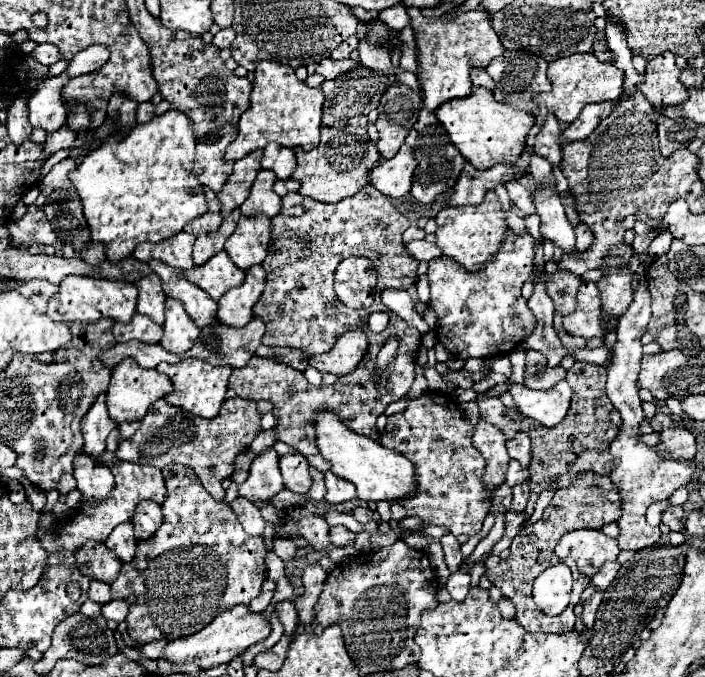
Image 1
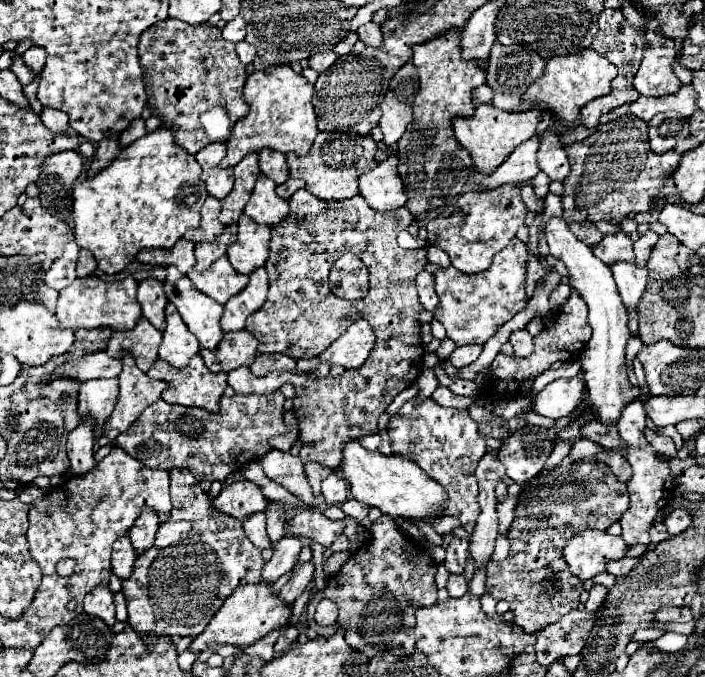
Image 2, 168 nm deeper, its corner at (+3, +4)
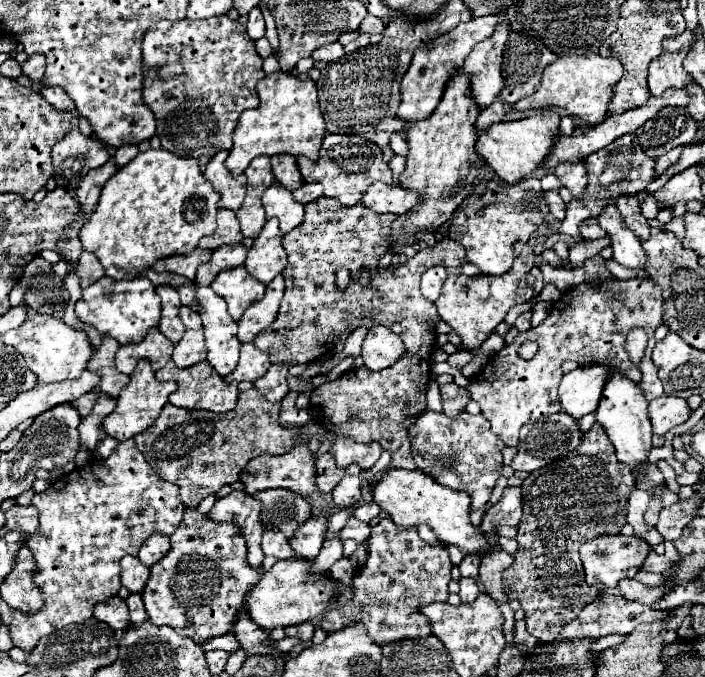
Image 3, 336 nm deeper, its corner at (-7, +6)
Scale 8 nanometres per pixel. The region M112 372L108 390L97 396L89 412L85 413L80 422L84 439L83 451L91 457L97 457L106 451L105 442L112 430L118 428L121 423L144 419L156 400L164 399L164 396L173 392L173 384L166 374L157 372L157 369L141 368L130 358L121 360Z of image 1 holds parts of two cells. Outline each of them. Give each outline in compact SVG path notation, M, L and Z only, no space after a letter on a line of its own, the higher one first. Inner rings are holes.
M125 358L112 369L111 382L106 390L106 406L110 419L119 426L121 423L140 421L148 415L156 400L164 399L173 392L173 384L166 374L157 369L141 368L135 360Z
M106 393L97 396L89 412L83 416L80 427L84 439L84 453L91 457L102 455L106 451L107 436L119 427L110 419L106 406Z

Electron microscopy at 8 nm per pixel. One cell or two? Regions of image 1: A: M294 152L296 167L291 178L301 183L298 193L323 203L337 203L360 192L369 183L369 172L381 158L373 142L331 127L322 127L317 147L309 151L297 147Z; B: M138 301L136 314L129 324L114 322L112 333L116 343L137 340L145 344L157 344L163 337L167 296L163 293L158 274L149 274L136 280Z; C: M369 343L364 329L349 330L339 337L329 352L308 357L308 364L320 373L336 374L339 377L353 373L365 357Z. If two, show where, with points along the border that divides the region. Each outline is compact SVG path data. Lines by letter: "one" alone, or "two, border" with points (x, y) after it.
A: one
B: two, border (136, 313), (142, 313), (161, 325)
C: one

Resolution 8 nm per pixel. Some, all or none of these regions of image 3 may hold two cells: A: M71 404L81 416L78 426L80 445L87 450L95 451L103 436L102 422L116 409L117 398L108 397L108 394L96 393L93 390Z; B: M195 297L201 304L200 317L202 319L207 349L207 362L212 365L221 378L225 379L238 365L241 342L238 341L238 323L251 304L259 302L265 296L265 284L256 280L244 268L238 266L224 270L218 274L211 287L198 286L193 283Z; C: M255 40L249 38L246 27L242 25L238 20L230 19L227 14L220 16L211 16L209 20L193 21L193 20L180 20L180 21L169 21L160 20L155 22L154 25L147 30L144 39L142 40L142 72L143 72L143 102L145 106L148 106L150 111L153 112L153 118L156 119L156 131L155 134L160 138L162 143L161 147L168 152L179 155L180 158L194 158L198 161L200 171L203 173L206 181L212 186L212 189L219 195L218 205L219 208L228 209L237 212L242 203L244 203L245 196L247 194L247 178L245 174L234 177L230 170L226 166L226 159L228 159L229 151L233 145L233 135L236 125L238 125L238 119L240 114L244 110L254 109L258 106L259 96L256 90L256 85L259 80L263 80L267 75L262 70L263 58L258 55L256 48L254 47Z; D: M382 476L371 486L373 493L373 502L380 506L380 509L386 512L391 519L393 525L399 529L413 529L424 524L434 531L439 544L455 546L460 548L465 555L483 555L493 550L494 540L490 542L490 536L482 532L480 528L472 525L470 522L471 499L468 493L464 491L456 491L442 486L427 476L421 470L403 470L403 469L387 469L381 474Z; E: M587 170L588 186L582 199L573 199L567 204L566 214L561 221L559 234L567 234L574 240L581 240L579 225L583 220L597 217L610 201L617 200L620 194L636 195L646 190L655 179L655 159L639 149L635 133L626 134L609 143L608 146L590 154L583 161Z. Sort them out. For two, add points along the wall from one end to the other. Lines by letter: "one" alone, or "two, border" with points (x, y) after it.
A: one
B: two, border (211, 287), (223, 299), (227, 312), (236, 321)
C: two, border (228, 151), (221, 149), (206, 164), (204, 172)
D: one
E: one

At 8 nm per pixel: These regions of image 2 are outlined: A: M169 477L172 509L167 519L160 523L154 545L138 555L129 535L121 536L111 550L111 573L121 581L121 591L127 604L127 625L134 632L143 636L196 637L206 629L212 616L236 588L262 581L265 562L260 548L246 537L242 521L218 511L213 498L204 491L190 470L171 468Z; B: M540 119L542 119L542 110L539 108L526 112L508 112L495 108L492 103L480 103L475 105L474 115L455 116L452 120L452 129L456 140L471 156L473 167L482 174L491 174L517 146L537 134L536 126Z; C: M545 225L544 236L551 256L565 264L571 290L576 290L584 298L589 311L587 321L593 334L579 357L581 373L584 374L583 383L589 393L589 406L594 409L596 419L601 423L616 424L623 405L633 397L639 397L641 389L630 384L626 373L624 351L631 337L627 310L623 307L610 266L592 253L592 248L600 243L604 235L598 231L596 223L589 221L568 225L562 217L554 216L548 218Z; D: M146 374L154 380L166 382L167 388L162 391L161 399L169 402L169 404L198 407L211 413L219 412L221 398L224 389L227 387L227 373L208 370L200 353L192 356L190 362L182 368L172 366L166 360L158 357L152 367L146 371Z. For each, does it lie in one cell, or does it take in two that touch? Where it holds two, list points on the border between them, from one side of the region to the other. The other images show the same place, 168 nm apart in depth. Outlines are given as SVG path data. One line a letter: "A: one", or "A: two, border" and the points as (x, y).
A: two, border (139, 555), (133, 561), (129, 575), (120, 580)
B: one
C: two, border (569, 225), (568, 228), (591, 248)
D: one

